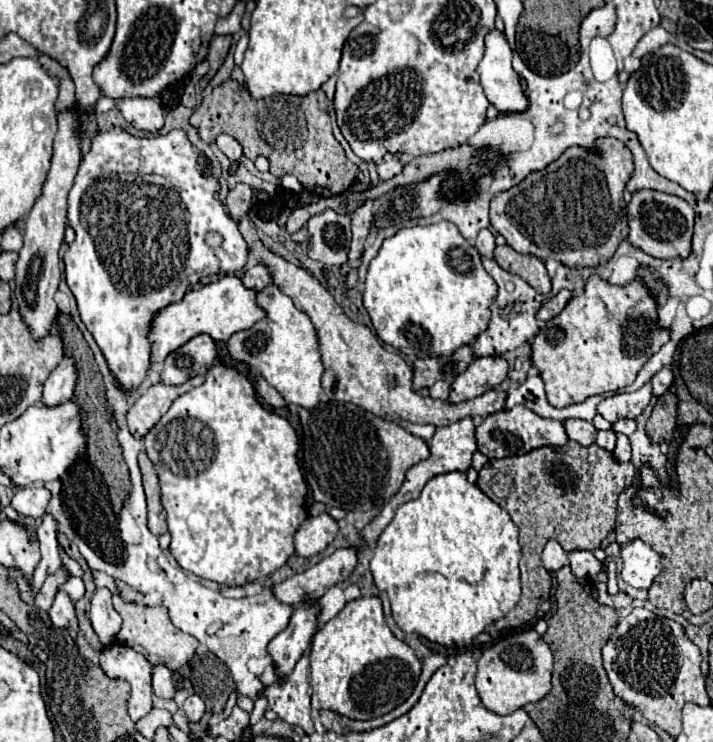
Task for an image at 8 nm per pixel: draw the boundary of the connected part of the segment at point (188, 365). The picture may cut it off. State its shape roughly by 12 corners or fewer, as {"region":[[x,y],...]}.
{"region":[[195,335],[167,355],[161,379],[181,385],[217,359],[209,335]]}

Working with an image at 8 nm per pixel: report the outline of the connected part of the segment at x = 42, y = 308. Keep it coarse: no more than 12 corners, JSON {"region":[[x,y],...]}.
{"region":[[59,113],[51,167],[25,219],[15,303],[35,341],[57,323],[59,247],[79,169]]}

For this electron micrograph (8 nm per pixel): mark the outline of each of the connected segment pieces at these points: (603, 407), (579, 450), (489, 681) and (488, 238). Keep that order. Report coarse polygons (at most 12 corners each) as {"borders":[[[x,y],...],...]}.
{"borders":[[[651,385],[635,393],[615,393],[597,407],[615,423],[635,419],[653,397]],[[599,445],[489,459],[477,487],[519,529],[521,585],[503,629],[551,581],[541,551],[597,549],[633,481]],[[535,629],[483,649],[479,697],[497,715],[543,699],[553,655]],[[481,229],[477,251],[493,257],[495,237],[489,229]]]}

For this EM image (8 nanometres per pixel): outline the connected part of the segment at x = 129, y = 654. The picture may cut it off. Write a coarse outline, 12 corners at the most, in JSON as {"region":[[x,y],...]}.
{"region":[[123,643],[101,649],[101,669],[131,685],[129,715],[151,709],[153,665]]}

